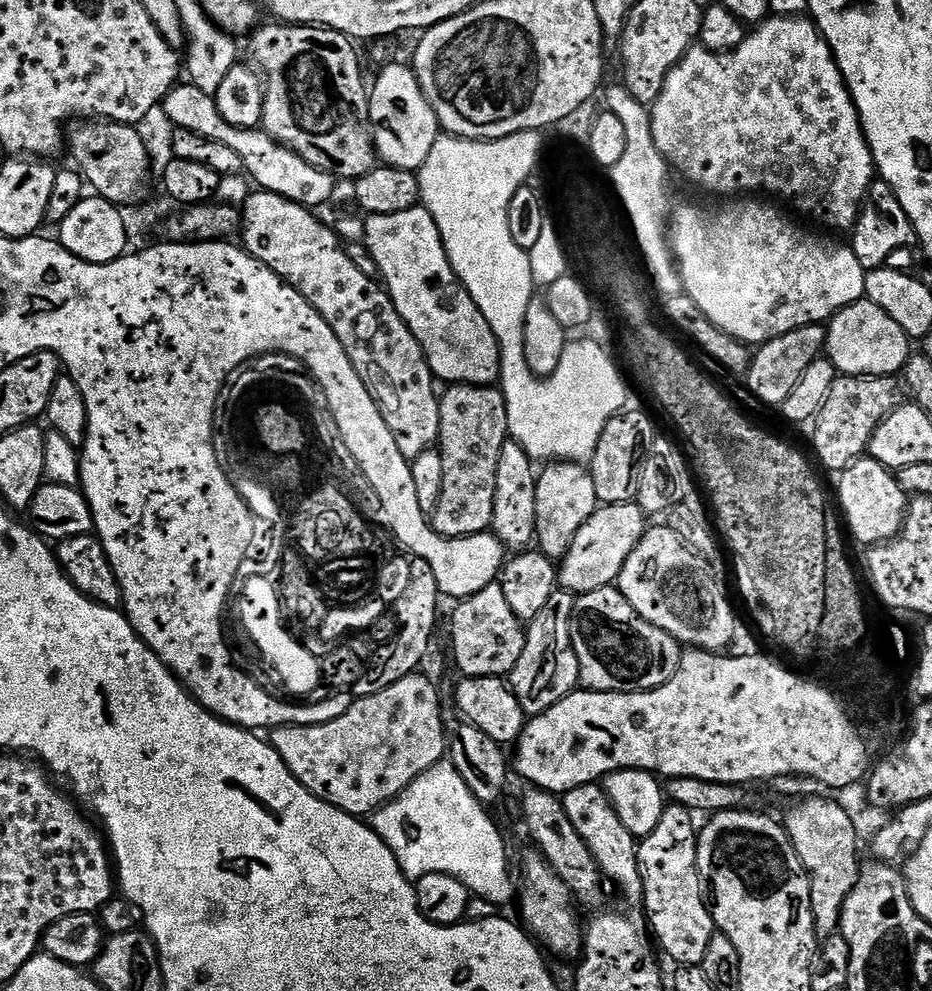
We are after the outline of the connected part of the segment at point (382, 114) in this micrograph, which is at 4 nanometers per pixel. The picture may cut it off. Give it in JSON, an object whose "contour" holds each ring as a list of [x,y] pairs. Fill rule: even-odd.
{"contour":[[[407,63],[388,64],[380,72],[376,85],[371,85],[368,97],[368,123],[372,125],[372,143],[376,145],[377,157],[389,168],[401,168],[407,172],[416,172],[428,161],[430,150],[442,129],[430,102],[422,94],[415,71]]]}

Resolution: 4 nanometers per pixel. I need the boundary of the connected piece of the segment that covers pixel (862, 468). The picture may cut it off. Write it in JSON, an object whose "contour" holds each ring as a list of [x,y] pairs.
{"contour":[[[861,458],[843,469],[839,476],[841,508],[839,511],[846,521],[850,536],[852,531],[853,538],[861,540],[864,546],[875,546],[900,536],[905,526],[910,497],[902,490],[902,486],[889,468],[871,458]]]}

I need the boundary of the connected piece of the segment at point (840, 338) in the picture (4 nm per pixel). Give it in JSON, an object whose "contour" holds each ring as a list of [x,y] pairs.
{"contour":[[[863,299],[837,312],[826,324],[828,337],[824,343],[826,359],[840,376],[890,376],[903,373],[910,355],[910,338],[873,300]]]}

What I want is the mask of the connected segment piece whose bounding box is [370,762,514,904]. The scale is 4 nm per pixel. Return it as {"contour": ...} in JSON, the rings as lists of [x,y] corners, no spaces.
{"contour":[[[441,762],[426,770],[406,790],[389,804],[383,804],[370,817],[370,827],[390,846],[396,855],[398,866],[409,880],[415,882],[430,874],[446,874],[462,886],[466,886],[473,897],[488,904],[508,904],[514,900],[514,872],[508,869],[508,848],[500,837],[494,821],[488,817],[489,809],[481,804],[462,782],[462,774],[454,770],[450,762]]]}

